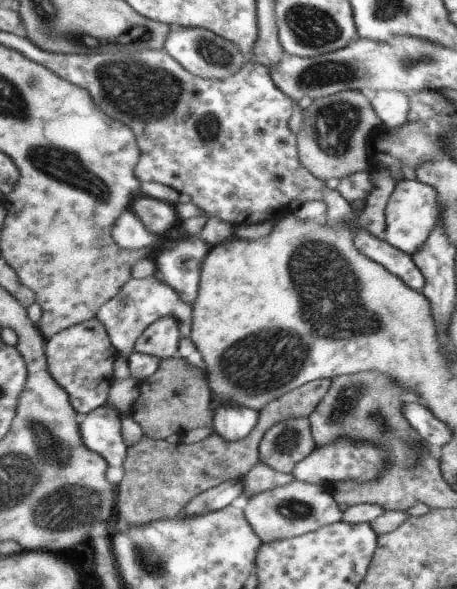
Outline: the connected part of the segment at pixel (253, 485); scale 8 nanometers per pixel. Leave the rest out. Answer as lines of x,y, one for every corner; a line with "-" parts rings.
260,460
243,478
247,483
244,484
242,492
250,498
262,492
291,484
294,481
292,474
286,475
273,470
261,463

